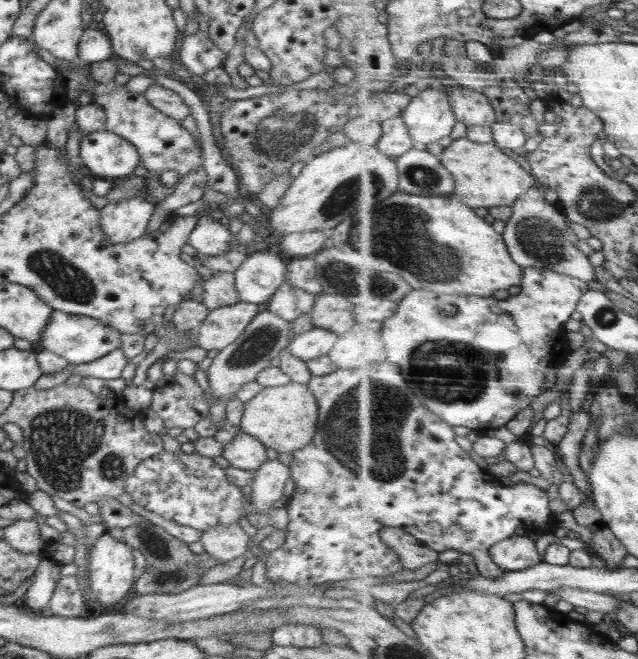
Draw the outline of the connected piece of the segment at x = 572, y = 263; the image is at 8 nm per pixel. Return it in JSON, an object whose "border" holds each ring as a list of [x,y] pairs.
{"border":[[[534,187],[522,194],[516,204],[513,204],[514,215],[507,222],[505,242],[509,246],[514,260],[523,267],[542,268],[564,272],[585,281],[596,280],[596,267],[590,260],[590,255],[584,254],[578,248],[578,234],[570,228],[568,215],[559,204],[546,200],[544,192]]]}

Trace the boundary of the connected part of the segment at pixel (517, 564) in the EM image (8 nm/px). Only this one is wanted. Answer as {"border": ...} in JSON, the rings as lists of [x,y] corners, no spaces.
{"border":[[[514,535],[494,545],[490,550],[493,562],[508,571],[526,570],[541,564],[545,560],[538,554],[536,541],[528,535]]]}

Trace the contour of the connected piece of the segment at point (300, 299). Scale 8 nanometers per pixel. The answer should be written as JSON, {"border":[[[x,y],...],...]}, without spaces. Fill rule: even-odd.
{"border":[[[284,280],[264,307],[286,321],[294,322],[300,315],[311,312],[315,297],[315,294],[308,293]]]}

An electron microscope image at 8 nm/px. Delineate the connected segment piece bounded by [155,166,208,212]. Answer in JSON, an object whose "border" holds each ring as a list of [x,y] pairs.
{"border":[[[198,166],[196,169],[182,176],[180,182],[174,187],[174,191],[168,197],[161,200],[155,207],[173,212],[180,206],[203,199],[204,188],[206,187],[206,169]]]}

